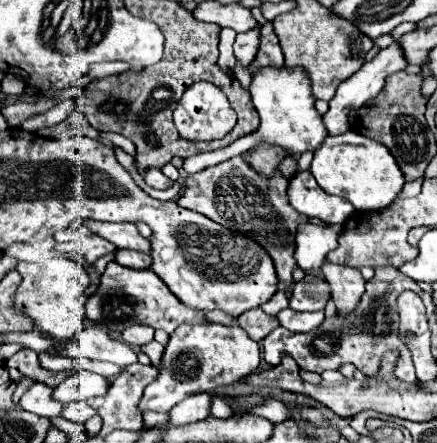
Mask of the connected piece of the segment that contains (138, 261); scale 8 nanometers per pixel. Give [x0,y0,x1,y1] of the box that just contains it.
[116,250,152,270]

